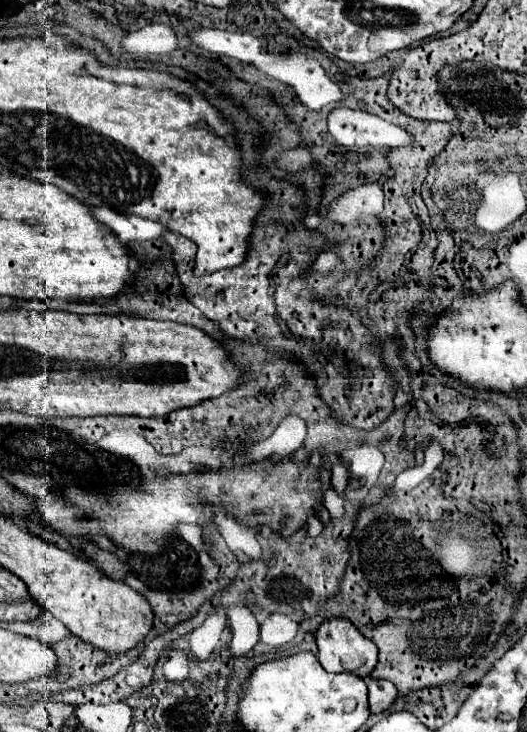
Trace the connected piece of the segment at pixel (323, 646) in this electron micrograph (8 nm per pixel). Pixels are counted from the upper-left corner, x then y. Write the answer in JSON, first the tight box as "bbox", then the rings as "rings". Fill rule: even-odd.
{"bbox":[315,619,377,679],"rings":[[[329,619],[329,621],[325,621],[317,629],[315,639],[317,639],[317,645],[319,645],[317,659],[323,665],[323,669],[329,671],[329,673],[343,673],[345,671],[345,673],[353,673],[353,675],[365,679],[377,667],[377,647],[369,639],[365,639],[355,629],[355,625],[349,623],[347,619]],[[343,665],[361,665],[361,667],[357,667],[355,671],[347,671],[347,669],[343,669]]]}

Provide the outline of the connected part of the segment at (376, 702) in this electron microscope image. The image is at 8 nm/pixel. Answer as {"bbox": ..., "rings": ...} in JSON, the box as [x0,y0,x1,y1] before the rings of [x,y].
{"bbox":[367,679,399,713],"rings":[[[369,679],[367,687],[369,687],[369,709],[371,709],[371,713],[387,711],[395,703],[395,699],[399,697],[397,687],[391,681]]]}

